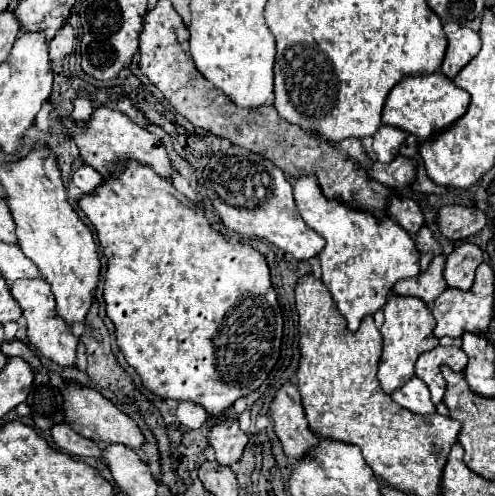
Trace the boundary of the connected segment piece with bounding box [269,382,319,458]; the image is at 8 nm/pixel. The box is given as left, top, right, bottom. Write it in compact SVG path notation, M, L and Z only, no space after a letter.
M285 382L271 406L269 406L271 418L273 418L273 428L277 438L283 444L283 452L289 458L301 458L309 452L309 448L313 448L319 440L317 434L311 432L303 406L301 406L301 396L299 390L293 382Z

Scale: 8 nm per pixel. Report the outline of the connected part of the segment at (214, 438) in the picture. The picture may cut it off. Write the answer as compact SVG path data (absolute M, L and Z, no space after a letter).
M223 418L217 424L213 424L207 438L209 444L215 448L217 462L223 466L229 466L235 460L239 460L247 444L247 434L239 428L235 418Z

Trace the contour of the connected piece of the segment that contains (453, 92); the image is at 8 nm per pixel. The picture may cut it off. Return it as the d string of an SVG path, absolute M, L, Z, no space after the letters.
M433 72L429 76L407 76L389 92L385 108L383 108L383 124L401 128L417 138L427 140L449 128L457 118L465 114L469 106L469 94L453 84L441 72Z

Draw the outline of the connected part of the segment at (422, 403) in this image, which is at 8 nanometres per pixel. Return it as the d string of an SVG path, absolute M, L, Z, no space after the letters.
M415 376L405 386L391 392L391 400L415 414L433 414L435 412L435 406L429 398L429 388Z

